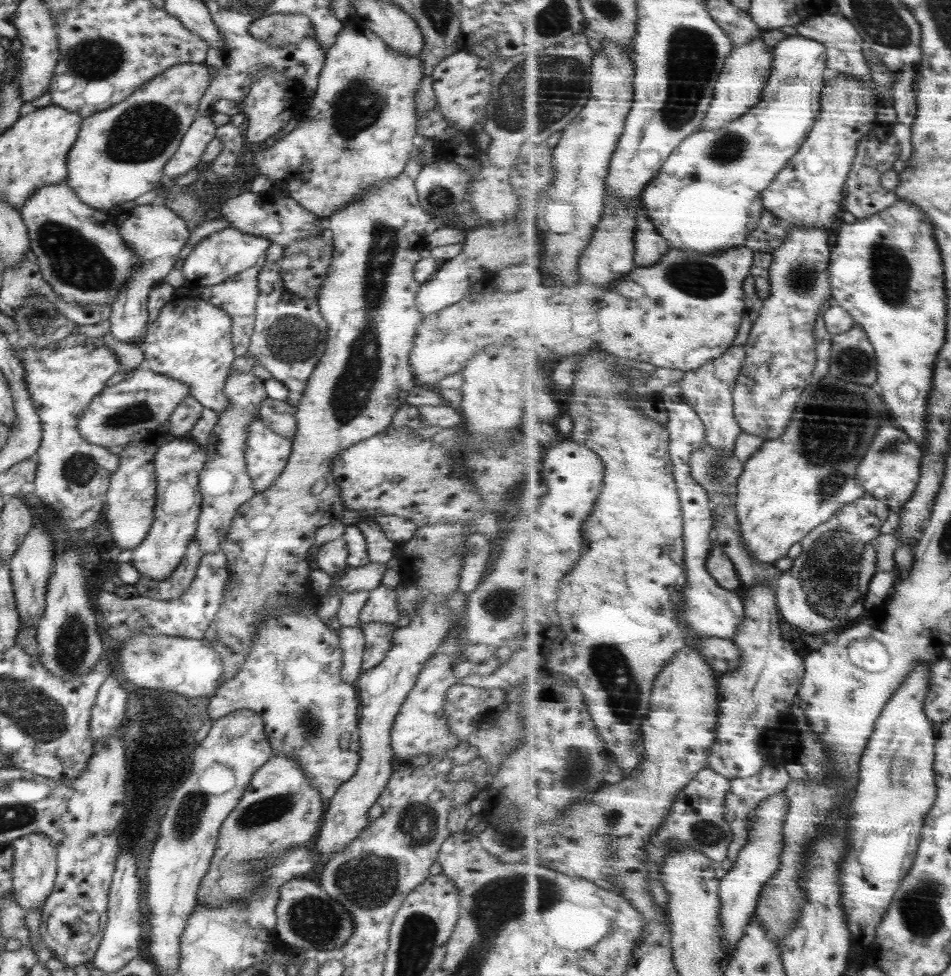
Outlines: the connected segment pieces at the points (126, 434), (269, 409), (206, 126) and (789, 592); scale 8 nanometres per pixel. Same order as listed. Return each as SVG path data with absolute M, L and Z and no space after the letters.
M138 368L127 379L104 387L102 392L92 399L79 418L78 430L85 441L108 448L140 441L166 422L178 404L190 395L191 388L186 383Z
M266 397L260 405L259 418L277 435L292 440L297 431L295 410L287 401Z
M213 110L209 115L198 115L194 122L184 133L179 147L164 167L163 174L171 177L182 176L184 173L201 164L202 154L208 143L215 137L216 125L211 119Z
M871 494L847 504L832 519L803 540L803 553L795 567L778 579L779 609L783 618L798 632L822 634L850 626L850 610L860 602L862 592L869 594L870 582L879 573L878 550L870 542L882 534L891 508Z

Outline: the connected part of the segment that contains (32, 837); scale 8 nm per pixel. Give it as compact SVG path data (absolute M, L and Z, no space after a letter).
M33 833L14 839L9 843L13 847L12 890L13 898L25 911L38 908L52 892L57 877L58 852L51 840L42 833Z

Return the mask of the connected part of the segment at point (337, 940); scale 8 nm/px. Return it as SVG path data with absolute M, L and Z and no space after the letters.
M304 878L288 880L279 888L279 901L275 908L278 917L274 939L290 947L305 948L309 953L331 951L341 947L353 933L350 913L322 887Z

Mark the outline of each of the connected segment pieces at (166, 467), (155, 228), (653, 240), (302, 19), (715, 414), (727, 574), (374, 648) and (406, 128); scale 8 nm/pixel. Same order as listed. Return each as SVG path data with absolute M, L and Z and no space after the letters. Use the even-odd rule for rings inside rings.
M203 407L201 417L186 436L163 444L155 452L153 460L156 477L154 486L157 488L153 512L155 517L146 538L126 556L131 565L146 579L152 581L167 579L183 560L188 545L195 536L202 502L198 475L208 460L204 446L209 442L218 419L217 412Z
M157 201L148 205L136 205L128 211L126 219L116 223L122 242L140 259L140 265L130 273L128 283L111 304L110 332L120 342L132 343L144 339L149 328L147 302L150 290L164 281L172 268L179 266L179 254L188 242L192 229L188 222L178 218L166 205Z
M643 210L640 215L640 226L635 238L637 267L652 267L652 265L662 263L662 259L672 248L672 244L660 234L646 210Z
M275 12L252 21L248 30L254 38L267 41L269 46L286 46L311 34L312 26L310 19L302 14Z
M732 346L722 358L705 364L702 368L687 371L681 380L687 401L699 412L707 426L707 442L724 452L735 452L742 425L735 413L735 390L743 371L747 353L744 346Z
M718 534L714 535L714 551L711 552L710 562L707 564L712 576L728 590L736 590L742 586L743 580L735 566L735 561L726 552L725 546L718 540Z
M364 622L359 626L365 636L363 652L364 671L380 664L392 646L393 632L400 627L392 627L392 622Z
M351 19L325 52L324 66L306 118L271 147L261 146L252 162L255 172L264 174L273 182L288 182L290 197L306 211L326 221L342 206L373 190L381 180L403 172L416 149L420 112L415 108L415 93L424 76L419 56L406 56L392 50L375 32Z

